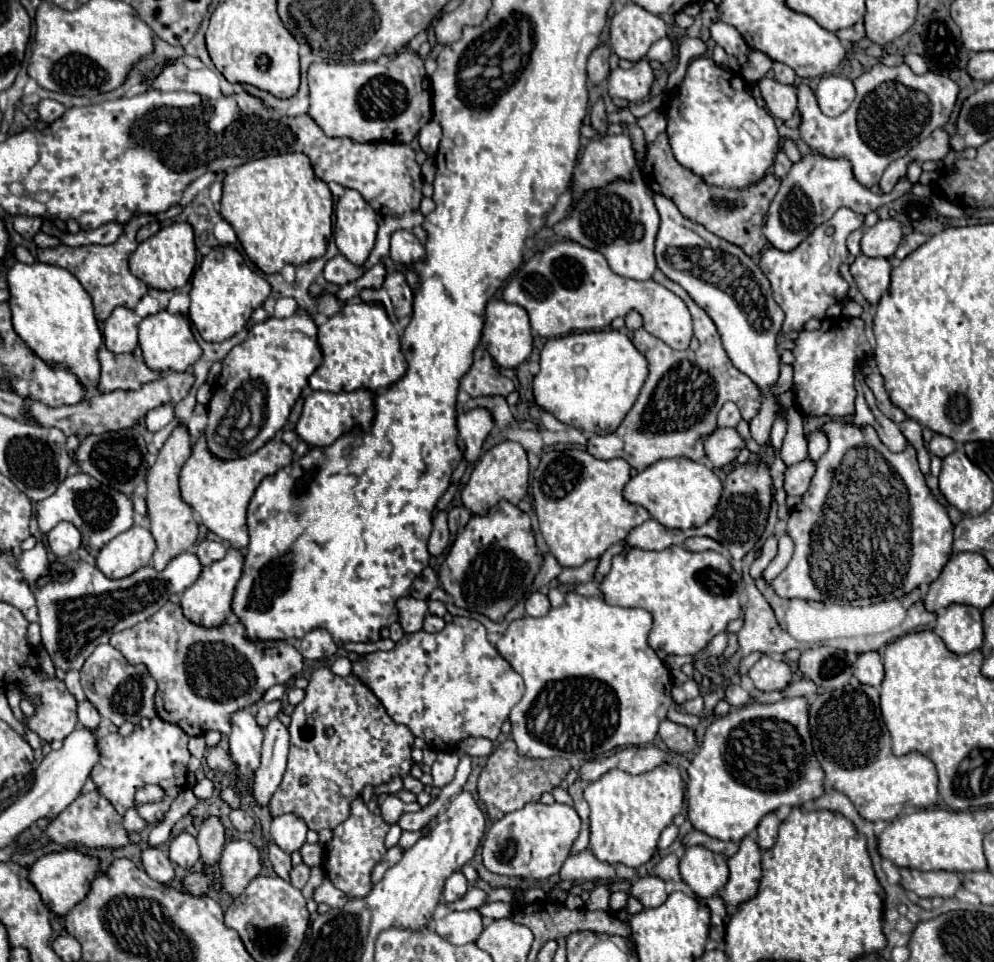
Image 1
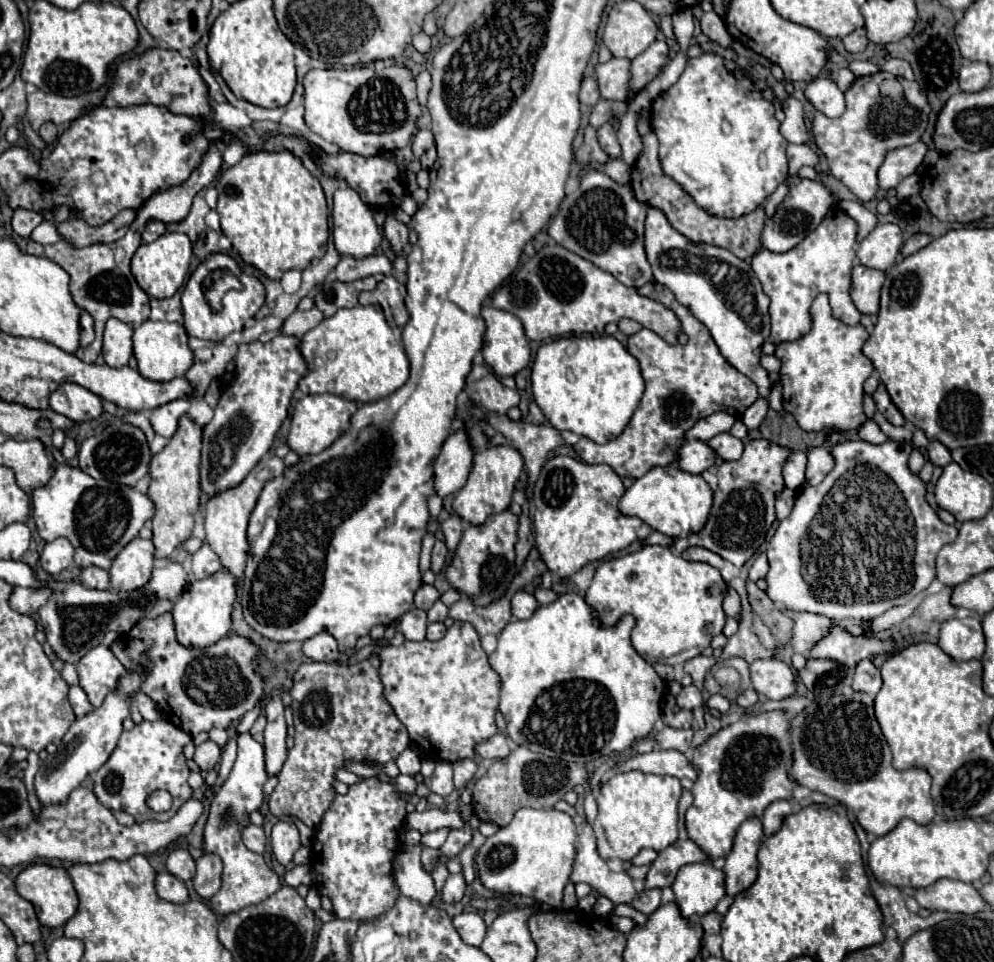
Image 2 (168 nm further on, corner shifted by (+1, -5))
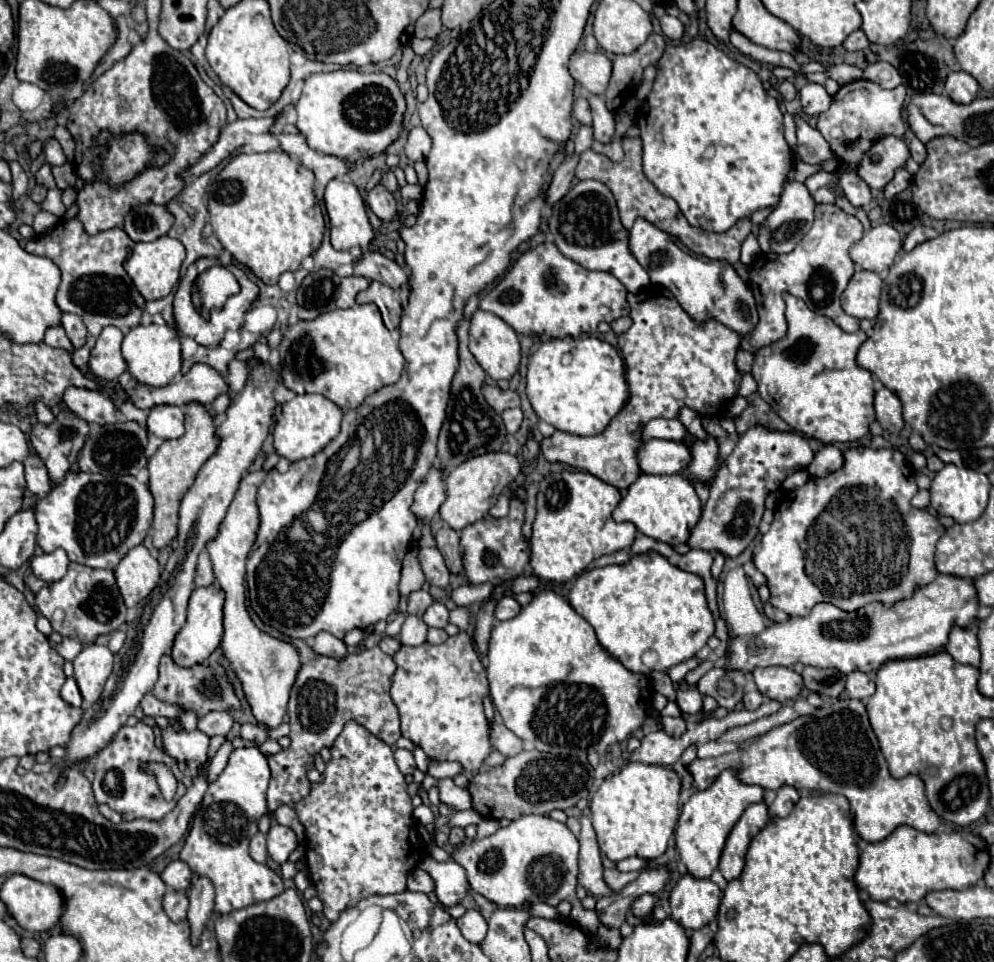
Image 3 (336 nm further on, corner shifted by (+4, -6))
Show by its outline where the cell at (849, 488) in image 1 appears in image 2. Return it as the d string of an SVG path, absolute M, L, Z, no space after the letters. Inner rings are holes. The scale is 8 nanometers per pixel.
M843 441L839 445L835 445L831 449L833 457L835 457L835 467L833 471L815 487L805 487L801 491L801 495L797 495L795 499L795 507L789 513L787 519L783 519L773 535L773 539L769 541L767 547L767 559L769 559L769 573L767 573L767 595L771 601L775 603L783 603L787 609L793 611L809 611L809 613L819 613L825 615L833 621L843 621L843 619L853 619L853 621L861 621L861 619L873 619L877 615L883 615L885 611L889 611L891 607L897 605L905 605L909 599L913 599L917 593L921 593L923 589L929 587L929 583L935 579L935 557L939 553L939 549L951 541L955 541L957 537L957 529L953 525L943 523L937 513L931 509L931 505L925 501L925 483L913 475L907 467L907 459L911 455L913 447L909 443L899 443L899 441L887 441L883 445L873 445L867 441Z

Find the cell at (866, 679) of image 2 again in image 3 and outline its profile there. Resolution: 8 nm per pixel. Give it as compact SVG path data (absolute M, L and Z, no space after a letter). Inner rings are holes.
M854 670L848 674L848 680L846 680L846 690L848 690L848 696L850 698L858 698L858 700L868 700L876 686L872 682L872 678L866 674L866 672L860 672L860 670Z

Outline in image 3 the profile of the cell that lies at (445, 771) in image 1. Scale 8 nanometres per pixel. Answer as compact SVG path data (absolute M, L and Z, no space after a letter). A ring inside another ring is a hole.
M440 778L440 780L436 780L436 786L440 790L440 802L444 802L450 808L456 808L456 810L468 810L468 808L472 808L468 790L458 788L452 782L452 778Z

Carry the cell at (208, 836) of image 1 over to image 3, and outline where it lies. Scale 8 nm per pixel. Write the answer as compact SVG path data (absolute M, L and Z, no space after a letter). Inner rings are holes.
M196 876L188 888L190 908L188 908L188 922L192 926L192 942L198 944L198 936L206 928L210 914L214 910L214 884L210 878Z

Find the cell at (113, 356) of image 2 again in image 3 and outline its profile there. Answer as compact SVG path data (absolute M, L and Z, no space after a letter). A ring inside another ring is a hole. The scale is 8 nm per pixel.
M106 326L92 348L88 368L100 380L118 380L120 374L126 370L126 360L120 352L122 346L122 330L116 326Z

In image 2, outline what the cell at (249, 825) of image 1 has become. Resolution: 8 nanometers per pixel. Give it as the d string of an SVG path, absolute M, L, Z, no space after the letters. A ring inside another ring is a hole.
M249 825L243 831L243 843L247 849L255 851L255 853L263 853L265 851L265 833L261 827L257 825Z

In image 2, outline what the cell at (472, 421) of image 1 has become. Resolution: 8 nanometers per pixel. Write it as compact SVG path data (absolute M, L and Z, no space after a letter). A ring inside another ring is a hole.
M457 431L451 433L433 465L437 495L447 497L459 491L469 477L471 465L473 465L473 449L465 445L465 437L461 437L461 433Z

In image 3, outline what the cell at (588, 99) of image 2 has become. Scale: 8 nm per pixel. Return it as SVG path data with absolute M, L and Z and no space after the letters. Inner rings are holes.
M578 96L574 100L574 118L580 124L592 124L592 112L590 112L590 106L588 106L588 98Z

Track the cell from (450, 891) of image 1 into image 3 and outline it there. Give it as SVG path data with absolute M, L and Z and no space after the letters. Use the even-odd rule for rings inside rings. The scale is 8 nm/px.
M432 856L424 858L420 862L420 868L426 870L432 880L436 882L436 898L446 906L456 906L464 894L468 892L468 882L466 882L466 870L454 860L448 862L436 862Z

